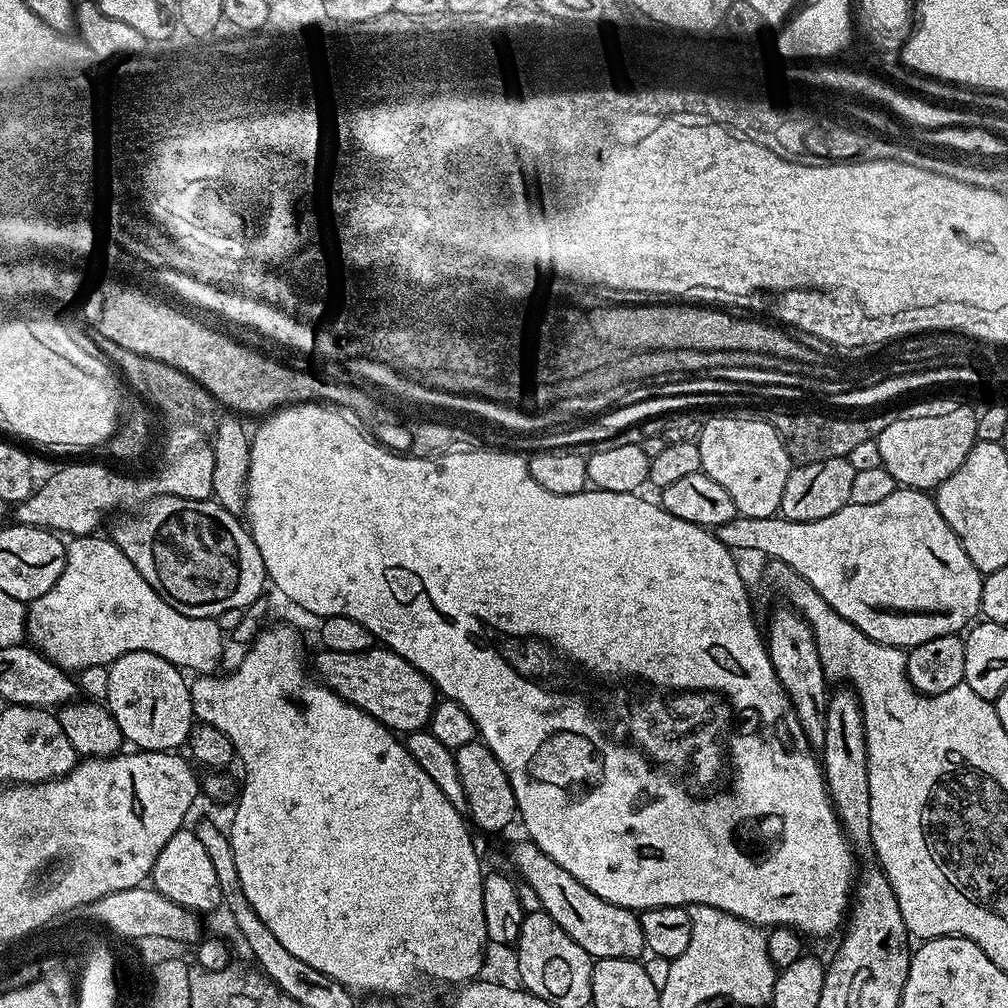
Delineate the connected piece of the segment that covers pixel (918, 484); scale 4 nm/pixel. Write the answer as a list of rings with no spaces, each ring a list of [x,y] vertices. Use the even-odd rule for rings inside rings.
[[[956,404],[945,412],[936,412],[933,416],[900,416],[889,419],[886,430],[877,434],[878,450],[882,453],[884,468],[894,474],[897,485],[906,488],[934,490],[962,462],[966,454],[977,442],[976,418],[978,412],[968,404]]]

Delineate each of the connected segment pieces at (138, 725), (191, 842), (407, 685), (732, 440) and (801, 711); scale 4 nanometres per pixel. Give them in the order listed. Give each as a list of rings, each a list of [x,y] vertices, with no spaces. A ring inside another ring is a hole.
[[[131,652],[122,654],[112,664],[107,665],[108,681],[104,684],[104,692],[108,695],[106,707],[111,712],[114,722],[118,722],[118,730],[122,730],[125,741],[133,749],[146,752],[171,752],[187,745],[188,735],[192,733],[194,717],[192,715],[192,690],[189,681],[184,681],[185,673],[176,668],[166,658],[158,658],[158,654],[149,652]]]
[[[192,830],[176,832],[174,838],[170,838],[170,842],[166,842],[166,846],[162,846],[162,854],[158,854],[152,867],[150,884],[170,902],[183,908],[189,908],[197,914],[212,912],[216,907],[219,909],[222,904],[213,863],[210,862],[205,847],[202,846],[195,831]]]
[[[374,646],[358,654],[320,650],[314,672],[326,687],[337,692],[343,700],[358,706],[358,710],[370,714],[397,734],[427,729],[438,699],[436,685],[430,678],[426,678],[426,674],[406,662],[406,658],[383,646]]]
[[[712,414],[704,424],[704,429],[698,435],[700,445],[700,466],[703,472],[718,486],[726,489],[726,494],[734,498],[734,506],[741,516],[750,518],[766,518],[779,513],[782,502],[782,490],[786,490],[786,478],[794,465],[789,449],[785,441],[776,433],[767,419],[747,420],[744,416],[720,416],[724,414]]]
[[[791,606],[776,608],[766,624],[766,643],[768,657],[774,666],[774,674],[788,695],[788,702],[798,714],[798,722],[806,734],[809,744],[823,745],[824,715],[828,709],[830,681],[824,677],[822,658],[818,658],[818,646],[814,642],[812,628],[807,620]]]

